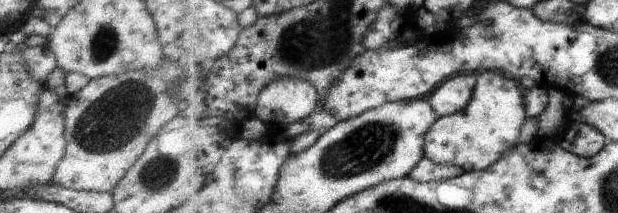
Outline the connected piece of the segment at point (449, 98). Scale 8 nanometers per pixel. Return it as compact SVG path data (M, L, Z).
M458 74L446 81L430 98L437 114L444 117L463 112L473 100L478 80L477 74Z

